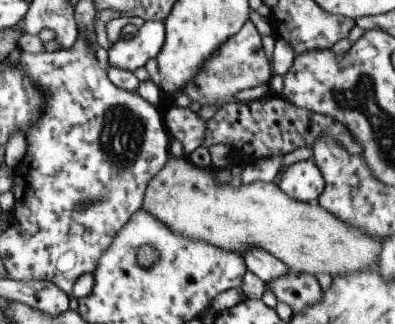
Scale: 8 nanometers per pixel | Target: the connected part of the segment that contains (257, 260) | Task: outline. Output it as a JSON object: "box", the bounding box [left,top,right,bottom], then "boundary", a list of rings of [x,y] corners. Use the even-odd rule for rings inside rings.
{"box":[242,248,289,285],"boundary":[[[247,248],[242,253],[242,258],[246,271],[250,271],[259,277],[265,285],[268,281],[282,276],[289,270],[282,261],[261,248]]]}

